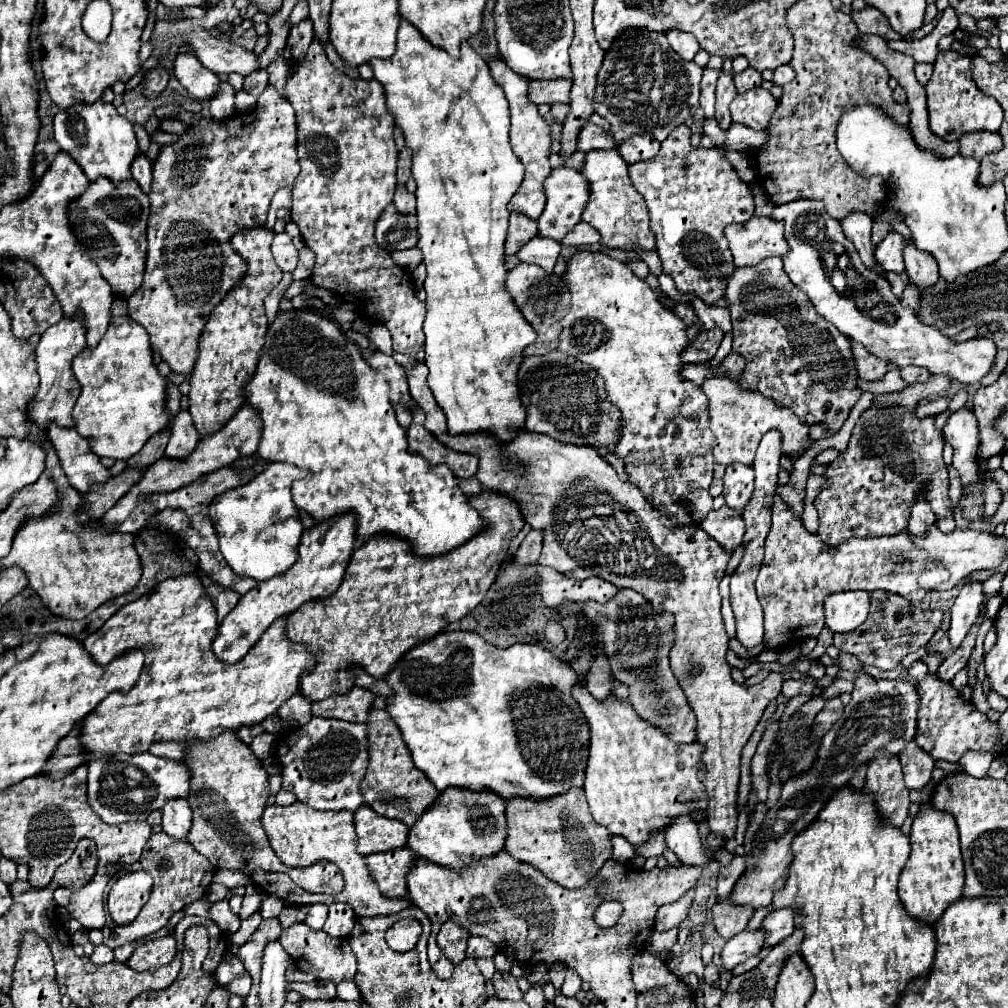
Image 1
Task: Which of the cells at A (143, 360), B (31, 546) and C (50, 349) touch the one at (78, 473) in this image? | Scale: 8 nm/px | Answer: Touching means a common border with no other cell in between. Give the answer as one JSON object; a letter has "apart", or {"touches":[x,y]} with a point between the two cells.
{"A":{"touches":[88,441]},"B":{"touches":[75,488]},"C":{"touches":[58,425]}}

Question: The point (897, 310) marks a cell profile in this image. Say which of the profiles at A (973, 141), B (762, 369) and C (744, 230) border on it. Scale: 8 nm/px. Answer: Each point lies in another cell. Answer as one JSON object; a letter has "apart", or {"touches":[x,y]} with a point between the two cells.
{"A":"apart","B":{"touches":[812,302]},"C":{"touches":[783,233]}}

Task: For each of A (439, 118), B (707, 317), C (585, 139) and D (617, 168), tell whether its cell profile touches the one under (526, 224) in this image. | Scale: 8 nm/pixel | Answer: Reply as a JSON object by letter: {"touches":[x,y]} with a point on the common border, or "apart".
{"A":{"touches":[506,234]},"B":"apart","C":"apart","D":"apart"}

